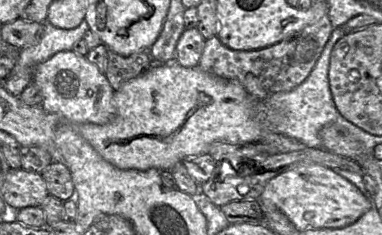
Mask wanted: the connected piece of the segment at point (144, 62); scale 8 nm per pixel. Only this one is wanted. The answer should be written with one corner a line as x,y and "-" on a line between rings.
151,48
143,49
130,56
121,56
108,50
104,74
112,88
117,91
124,83
150,69
152,62

